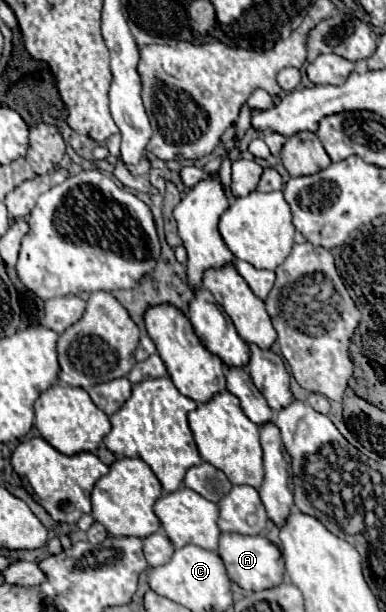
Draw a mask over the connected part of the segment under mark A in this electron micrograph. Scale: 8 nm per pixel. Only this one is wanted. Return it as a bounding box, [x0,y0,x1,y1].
[217,533,283,591]

